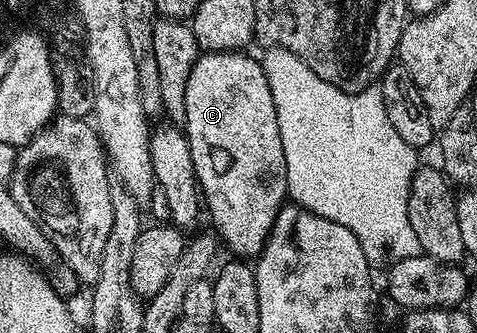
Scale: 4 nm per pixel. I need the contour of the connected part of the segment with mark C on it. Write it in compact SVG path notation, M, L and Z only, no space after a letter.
M245 51L236 52L207 52L199 55L198 60L192 66L192 74L188 76L188 90L186 91L186 122L184 131L186 141L192 154L192 162L196 170L198 187L200 195L204 201L205 211L210 212L210 220L213 231L216 233L219 241L226 244L235 252L238 258L256 258L262 253L262 248L266 244L266 239L270 237L272 226L278 217L278 211L287 203L288 193L286 190L286 151L280 142L280 126L278 125L278 111L272 102L272 90L270 89L270 80L264 74L261 63L257 59L246 56Z

